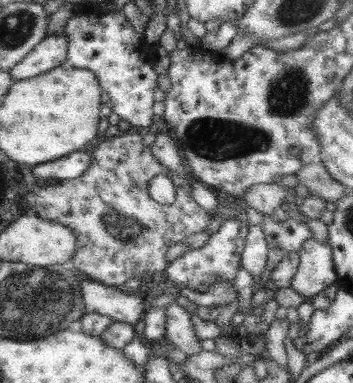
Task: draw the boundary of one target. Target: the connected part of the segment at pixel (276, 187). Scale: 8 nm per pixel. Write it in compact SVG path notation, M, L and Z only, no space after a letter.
M258 183L247 188L243 199L249 207L262 212L264 215L273 215L280 204L289 199L286 188L281 183Z

